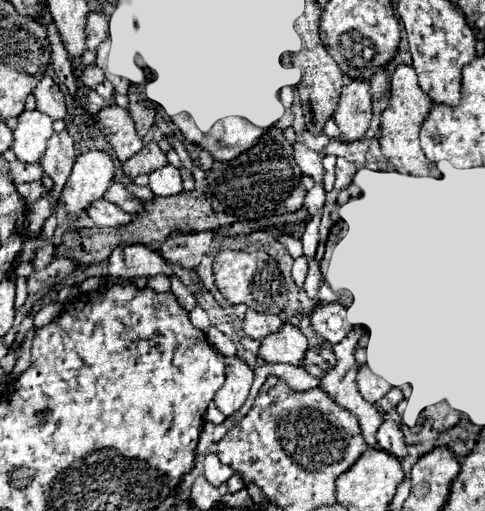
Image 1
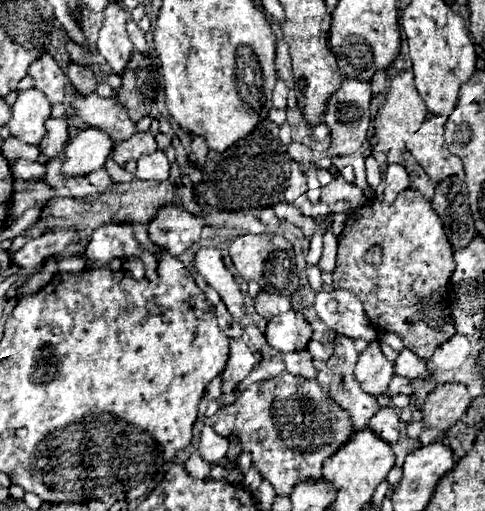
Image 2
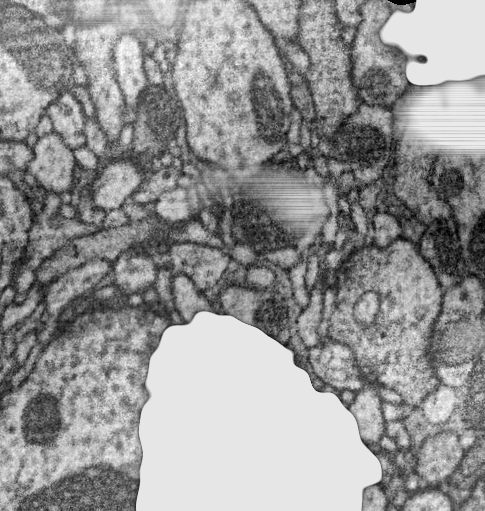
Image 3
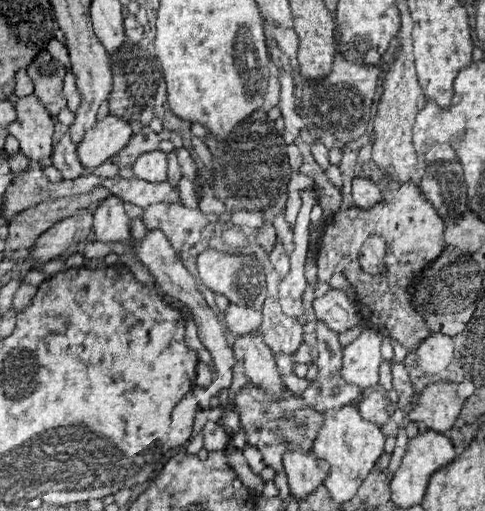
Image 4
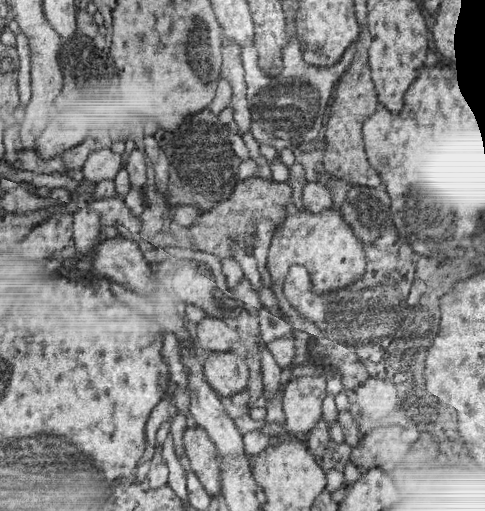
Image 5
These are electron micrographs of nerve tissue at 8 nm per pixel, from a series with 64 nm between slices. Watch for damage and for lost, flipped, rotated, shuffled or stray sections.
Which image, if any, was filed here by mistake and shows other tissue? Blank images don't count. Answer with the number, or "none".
none

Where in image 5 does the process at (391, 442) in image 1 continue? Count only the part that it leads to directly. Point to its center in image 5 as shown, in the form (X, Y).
(317, 441)

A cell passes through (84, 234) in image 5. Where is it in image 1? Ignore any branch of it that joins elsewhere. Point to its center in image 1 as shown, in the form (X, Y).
(131, 261)

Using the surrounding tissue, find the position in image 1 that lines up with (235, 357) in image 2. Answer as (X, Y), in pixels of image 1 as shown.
(232, 378)

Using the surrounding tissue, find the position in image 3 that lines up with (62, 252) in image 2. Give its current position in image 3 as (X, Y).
(86, 293)

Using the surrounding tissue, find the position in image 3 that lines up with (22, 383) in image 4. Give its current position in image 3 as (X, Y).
(46, 422)

